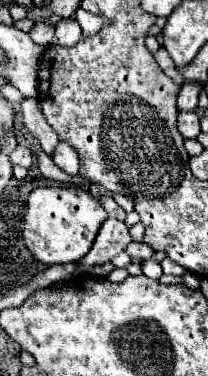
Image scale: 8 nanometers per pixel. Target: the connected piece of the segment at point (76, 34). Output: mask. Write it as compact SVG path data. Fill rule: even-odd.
M62 20L60 24L56 24L56 36L54 36L54 44L60 46L74 46L80 40L80 26L74 20Z

